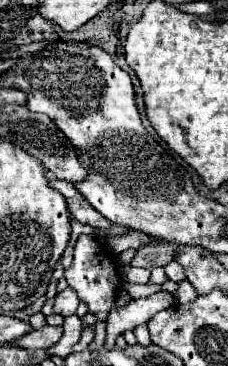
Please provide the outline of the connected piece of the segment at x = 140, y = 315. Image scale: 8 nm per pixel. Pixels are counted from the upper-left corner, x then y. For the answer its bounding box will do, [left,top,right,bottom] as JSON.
[106,291,174,349]

